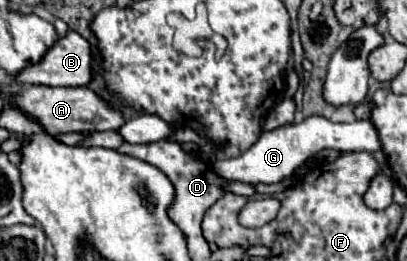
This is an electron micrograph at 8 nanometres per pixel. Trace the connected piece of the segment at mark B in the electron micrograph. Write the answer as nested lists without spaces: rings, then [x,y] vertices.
[[[68,32],[64,38],[60,38],[42,58],[42,62],[34,66],[26,66],[16,78],[18,82],[28,82],[28,84],[42,84],[42,86],[88,86],[92,82],[92,50],[90,42],[82,38],[78,32]]]

